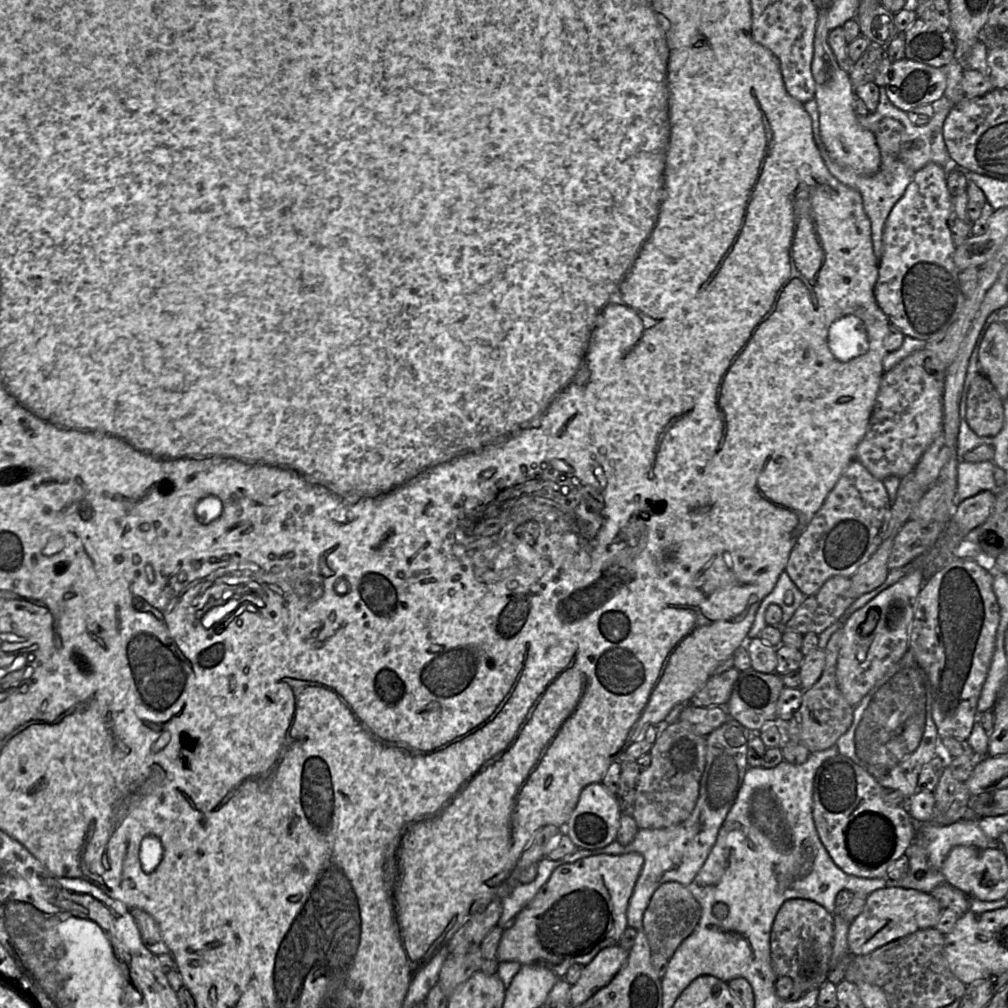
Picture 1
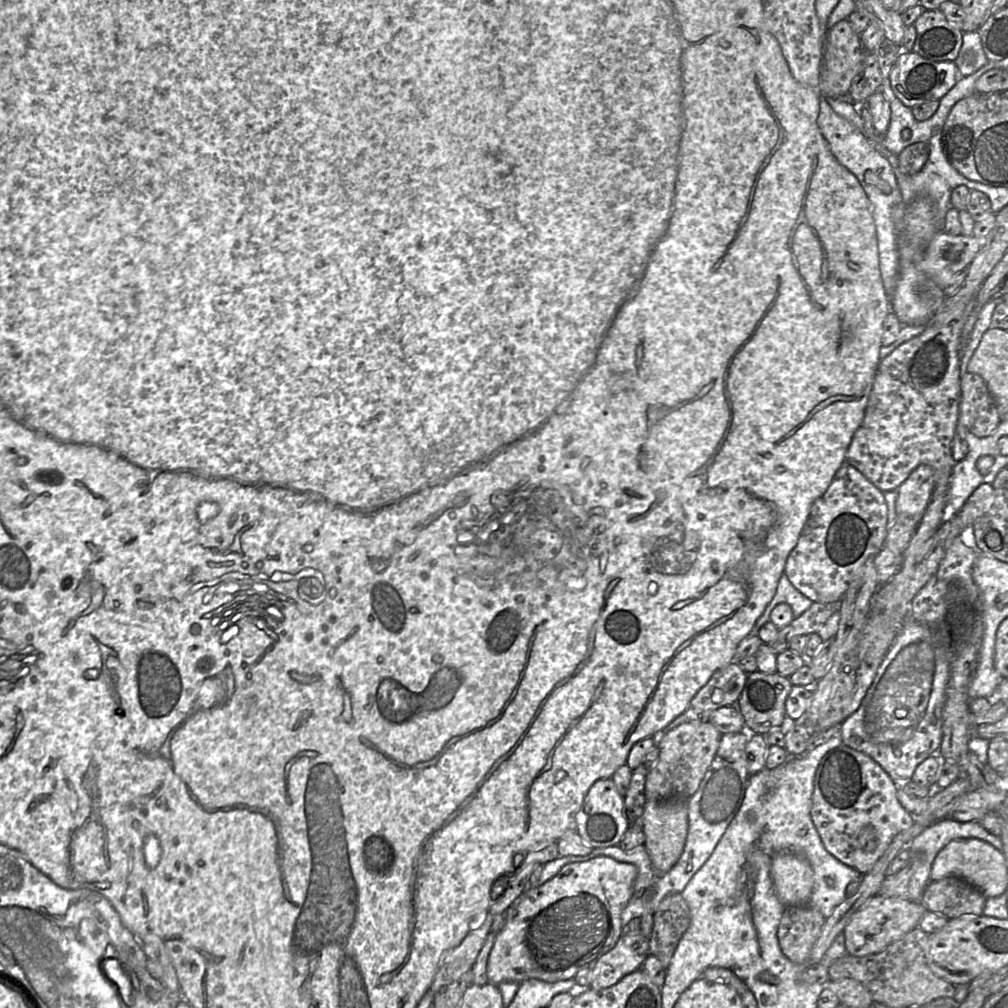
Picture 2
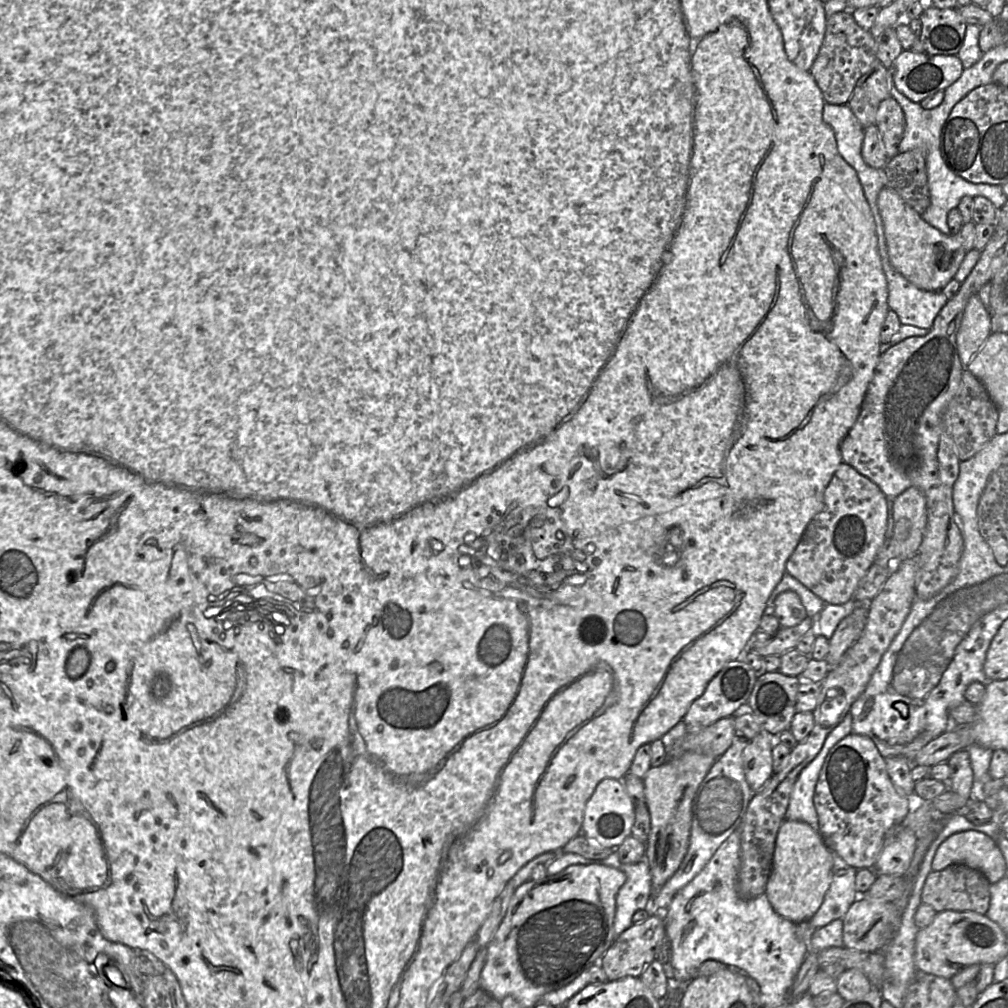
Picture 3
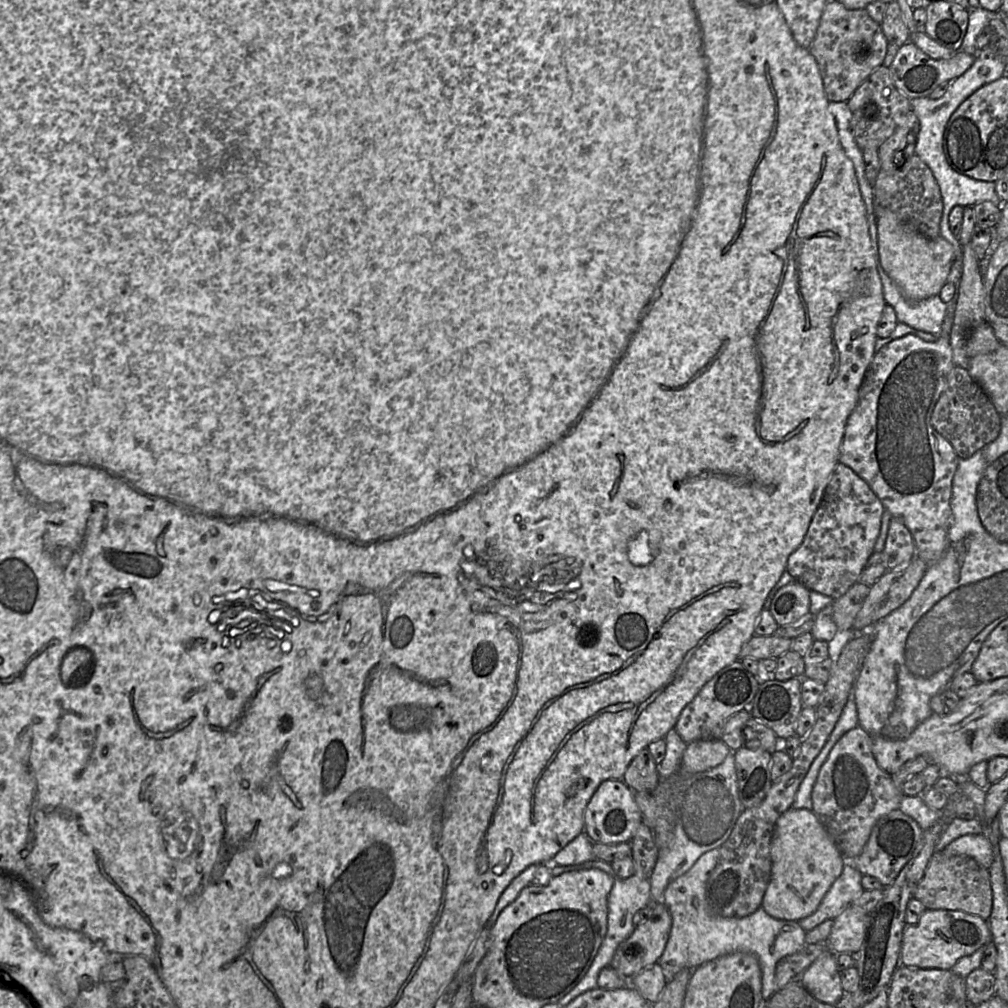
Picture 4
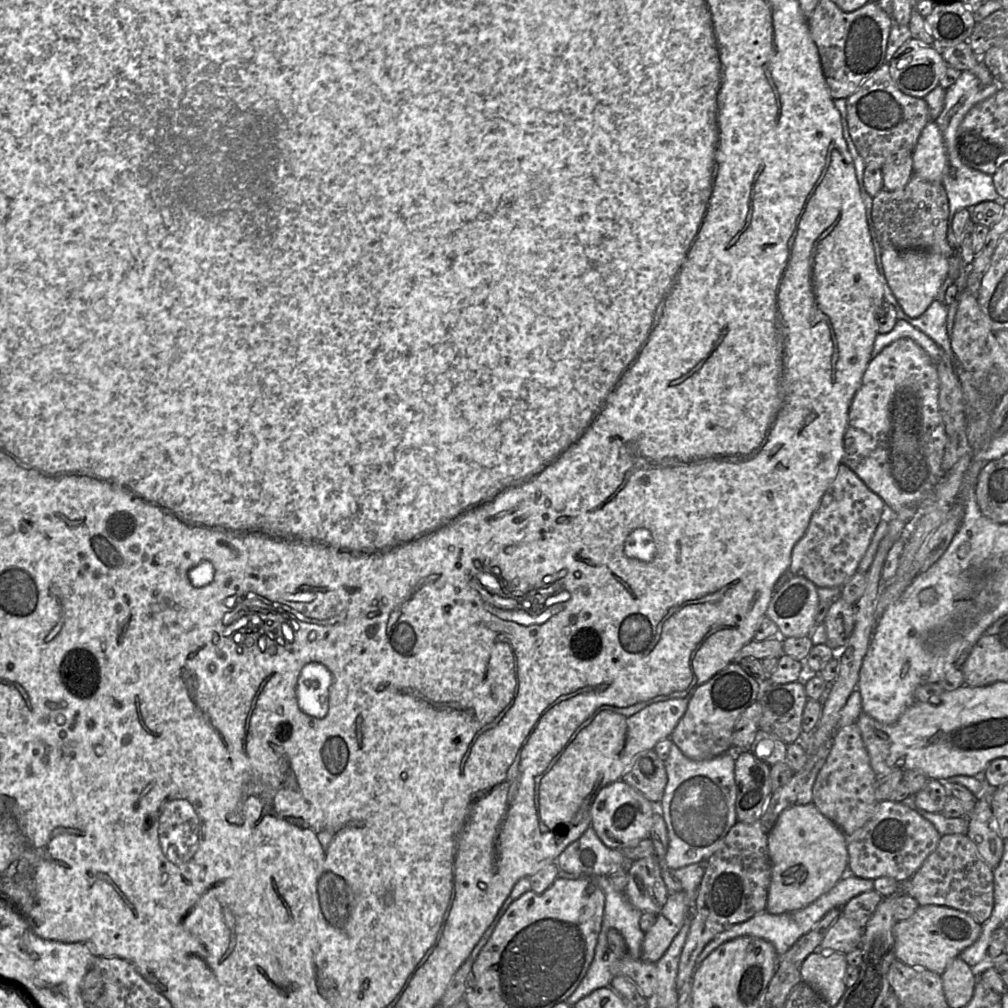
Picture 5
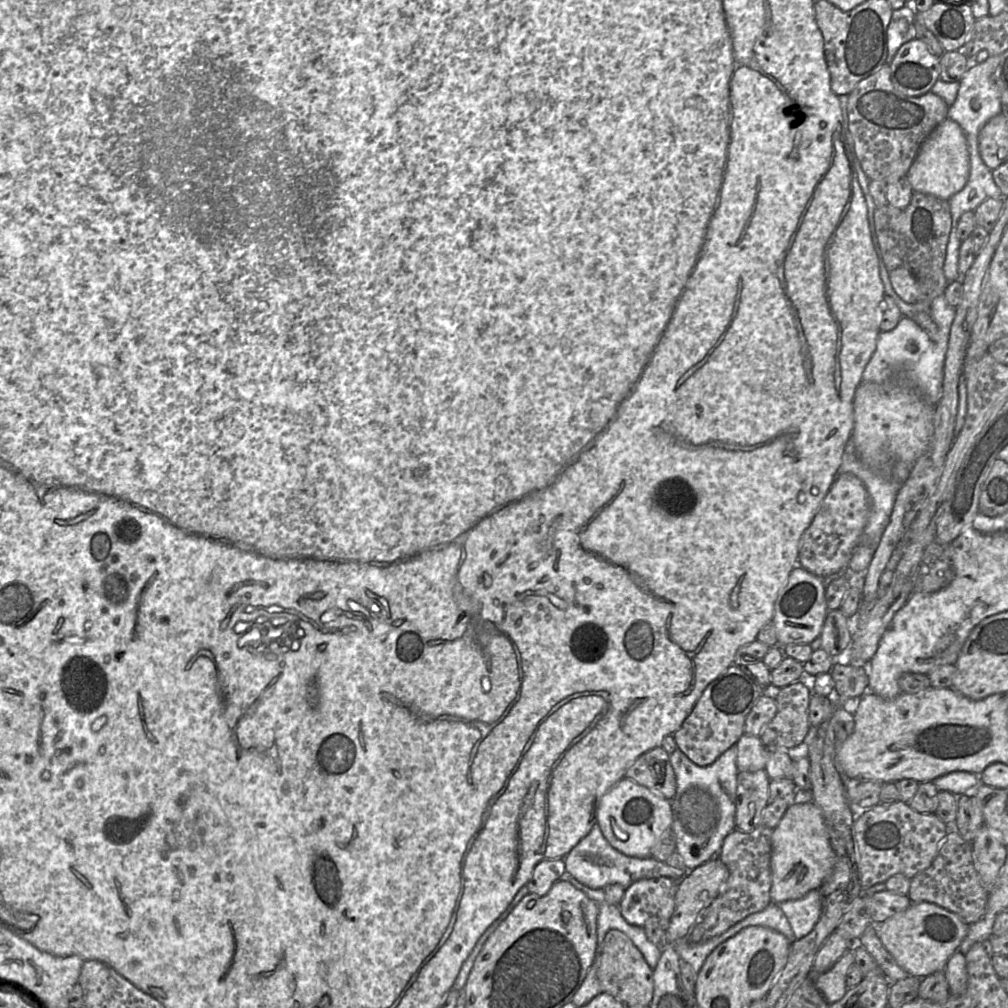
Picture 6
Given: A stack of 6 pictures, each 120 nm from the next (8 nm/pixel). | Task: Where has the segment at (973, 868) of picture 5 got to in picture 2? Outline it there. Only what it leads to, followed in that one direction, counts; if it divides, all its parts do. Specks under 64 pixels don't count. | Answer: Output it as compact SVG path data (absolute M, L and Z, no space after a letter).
M956 876L931 880L921 902L928 911L941 913L948 919L964 914L983 915L986 898L970 883Z

